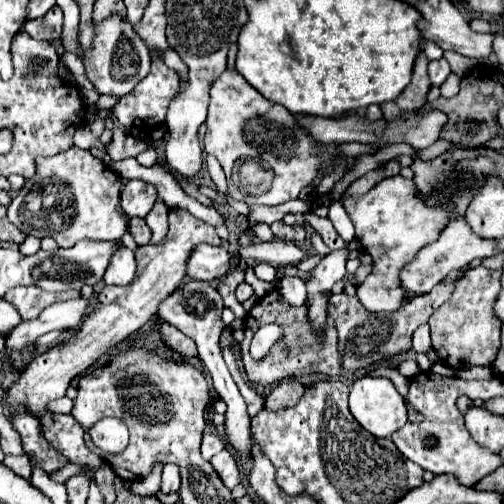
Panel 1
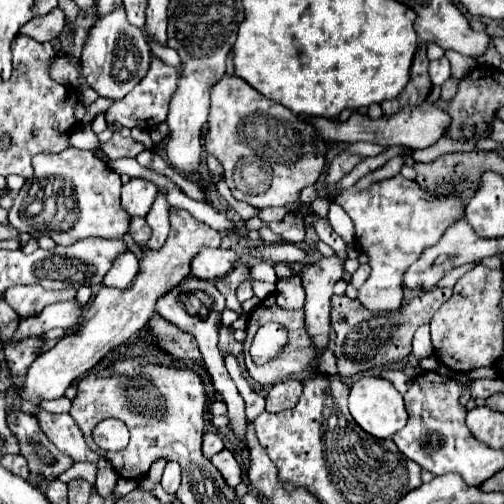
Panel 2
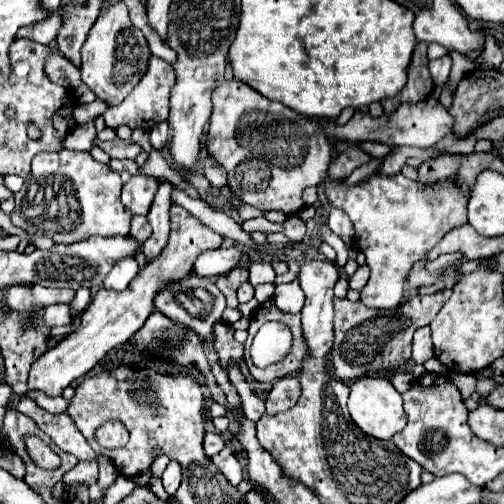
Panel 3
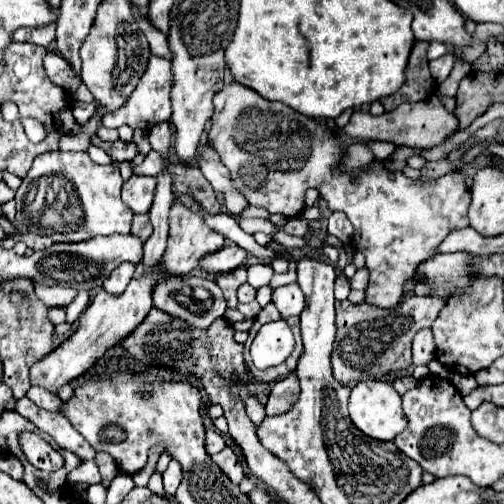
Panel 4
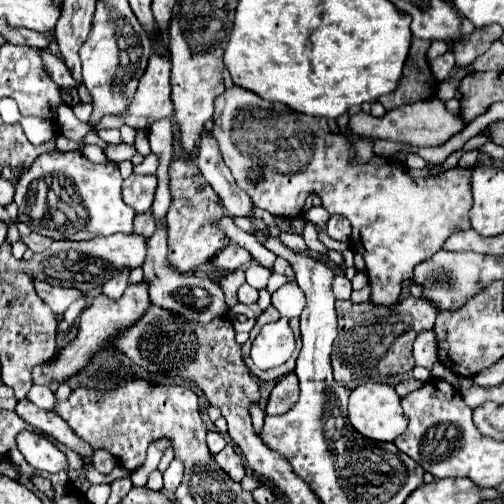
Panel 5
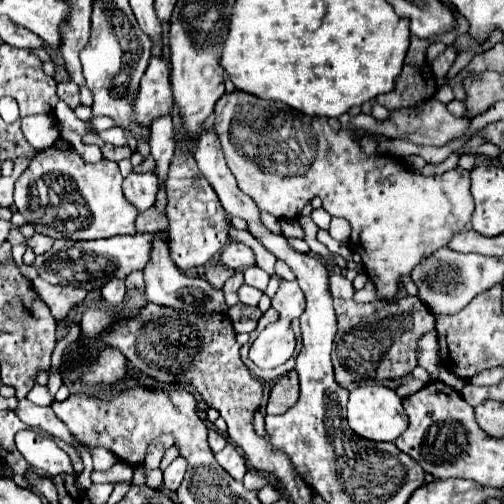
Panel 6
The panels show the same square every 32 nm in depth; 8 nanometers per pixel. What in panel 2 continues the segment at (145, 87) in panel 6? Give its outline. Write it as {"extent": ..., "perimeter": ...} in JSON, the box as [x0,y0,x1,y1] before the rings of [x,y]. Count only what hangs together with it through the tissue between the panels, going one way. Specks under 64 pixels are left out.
{"extent":[106,56,178,130],"perimeter":[[[154,56],[152,62],[150,62],[148,74],[134,86],[134,90],[128,96],[124,96],[122,100],[114,102],[108,108],[106,120],[110,124],[118,122],[120,126],[126,126],[126,128],[140,128],[140,130],[156,128],[158,124],[162,124],[166,120],[170,96],[176,92],[176,88],[178,88],[178,72],[172,66],[166,66],[160,58]]]}

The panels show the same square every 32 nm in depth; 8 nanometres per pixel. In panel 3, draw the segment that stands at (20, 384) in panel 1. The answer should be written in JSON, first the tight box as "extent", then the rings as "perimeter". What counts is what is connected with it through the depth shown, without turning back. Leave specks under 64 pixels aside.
{"extent":[28,206,222,398],"perimeter":[[[180,206],[170,208],[170,226],[172,230],[170,230],[170,238],[164,250],[156,258],[144,262],[142,270],[128,284],[128,288],[122,292],[100,288],[94,300],[90,302],[90,306],[82,312],[80,326],[70,336],[60,340],[54,348],[46,350],[32,364],[30,376],[28,376],[28,392],[38,390],[50,398],[62,396],[64,388],[70,386],[72,380],[92,370],[106,356],[108,350],[124,344],[144,326],[148,316],[154,312],[154,298],[158,292],[162,292],[162,288],[186,278],[192,272],[192,264],[202,250],[220,248],[222,244],[220,234],[212,232],[206,224],[198,222],[188,210]]]}

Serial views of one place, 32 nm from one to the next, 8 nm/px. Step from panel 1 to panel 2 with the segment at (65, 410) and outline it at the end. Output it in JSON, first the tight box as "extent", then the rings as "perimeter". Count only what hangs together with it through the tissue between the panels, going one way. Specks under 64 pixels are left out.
{"extent":[44,396,72,414],"perimeter":[[[64,396],[64,398],[56,398],[56,400],[50,400],[48,404],[44,404],[44,410],[58,414],[58,412],[68,412],[70,406],[72,406],[72,402]]]}

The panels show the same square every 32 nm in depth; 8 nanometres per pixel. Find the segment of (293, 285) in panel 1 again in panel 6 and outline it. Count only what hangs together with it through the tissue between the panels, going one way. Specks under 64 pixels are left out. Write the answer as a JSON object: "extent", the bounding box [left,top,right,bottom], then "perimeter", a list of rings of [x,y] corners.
{"extent":[272,280,304,318],"perimeter":[[[296,280],[280,284],[278,292],[272,298],[272,308],[278,310],[280,318],[300,318],[300,314],[304,312],[304,292],[296,284]]]}

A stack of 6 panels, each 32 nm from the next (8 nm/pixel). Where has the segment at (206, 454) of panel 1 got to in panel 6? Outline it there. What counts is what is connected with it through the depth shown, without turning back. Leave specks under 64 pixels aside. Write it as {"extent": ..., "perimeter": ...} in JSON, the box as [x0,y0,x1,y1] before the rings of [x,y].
{"extent":[208,430,226,454],"perimeter":[[[210,430],[210,434],[208,434],[208,444],[210,444],[210,450],[216,454],[216,452],[220,452],[220,450],[226,446],[226,438],[224,438],[220,432]]]}

